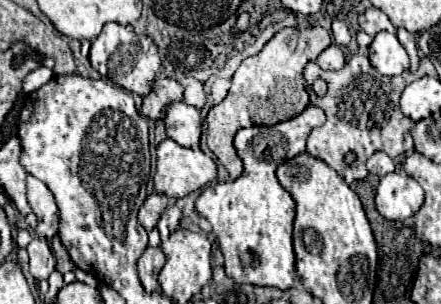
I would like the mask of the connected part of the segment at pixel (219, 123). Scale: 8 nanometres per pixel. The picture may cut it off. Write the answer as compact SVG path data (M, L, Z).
M285 27L275 33L273 39L253 57L247 57L231 79L227 97L211 107L207 115L207 145L219 163L227 169L231 179L237 179L243 171L243 163L233 147L233 137L241 127L275 125L297 117L309 105L309 95L303 89L303 67L315 61L323 49L331 45L331 35L323 27L293 29Z

